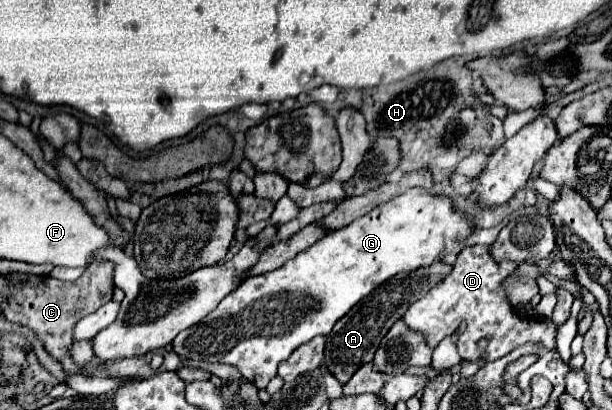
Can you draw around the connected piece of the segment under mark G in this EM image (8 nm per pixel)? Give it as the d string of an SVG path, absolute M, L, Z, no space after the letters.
M409 188L405 194L377 206L373 212L351 222L343 230L333 230L327 238L315 242L309 250L287 260L281 268L261 276L243 280L227 298L209 312L197 326L183 330L173 340L173 352L193 358L223 362L235 366L257 388L265 388L273 376L277 376L277 364L291 356L291 352L319 334L329 334L335 322L345 316L357 302L361 302L379 284L387 282L399 272L413 272L429 266L445 250L445 240L463 244L477 230L475 218L455 210L455 202L449 196L437 196L423 188Z

